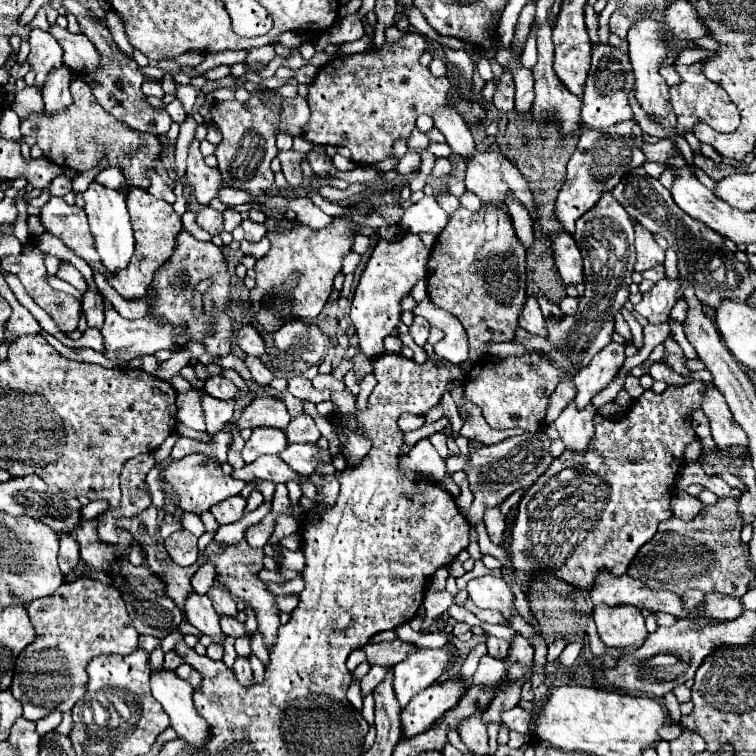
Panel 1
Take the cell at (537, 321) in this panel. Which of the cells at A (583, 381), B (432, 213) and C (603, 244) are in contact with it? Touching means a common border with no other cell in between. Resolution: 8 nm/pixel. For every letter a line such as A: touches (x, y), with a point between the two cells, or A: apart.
A: apart
B: apart
C: touches (535, 334)

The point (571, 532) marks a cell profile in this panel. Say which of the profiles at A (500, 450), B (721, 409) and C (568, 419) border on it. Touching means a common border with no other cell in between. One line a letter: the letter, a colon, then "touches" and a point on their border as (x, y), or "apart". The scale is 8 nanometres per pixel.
A: touches (541, 474)
B: touches (703, 395)
C: touches (591, 440)

